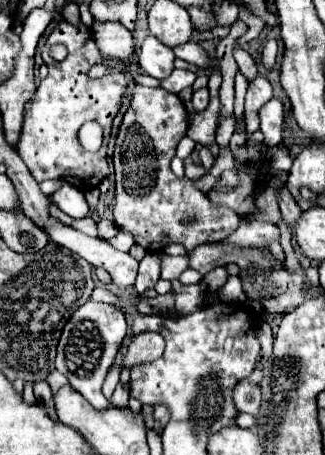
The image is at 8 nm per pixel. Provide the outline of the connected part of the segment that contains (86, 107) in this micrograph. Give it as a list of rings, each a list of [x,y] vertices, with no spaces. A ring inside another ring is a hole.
[[[61,20],[59,26],[47,38],[43,48],[43,62],[49,68],[49,76],[41,80],[35,90],[35,96],[25,104],[17,152],[21,160],[25,160],[31,176],[37,182],[43,182],[47,178],[59,178],[79,190],[91,190],[109,174],[107,138],[111,132],[113,116],[119,110],[121,96],[125,94],[125,86],[129,84],[131,76],[121,70],[121,62],[109,62],[101,58],[91,30],[87,30],[83,24],[79,28],[73,28],[65,20]],[[53,44],[63,44],[67,48],[65,60],[57,62],[51,58]],[[97,62],[107,64],[111,72],[99,80],[93,80],[87,72]],[[89,120],[97,120],[103,126],[103,146],[99,152],[83,150],[77,138],[79,128]]]

